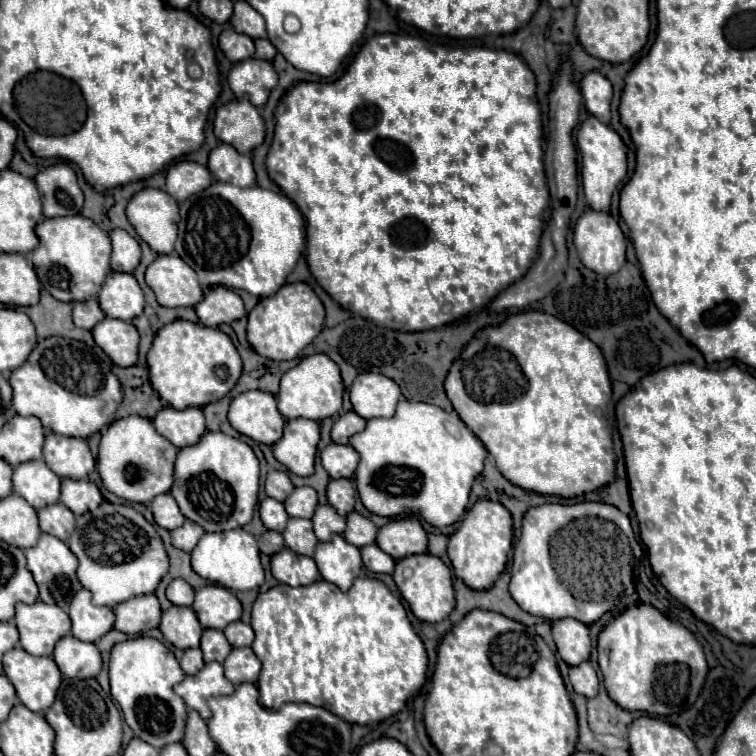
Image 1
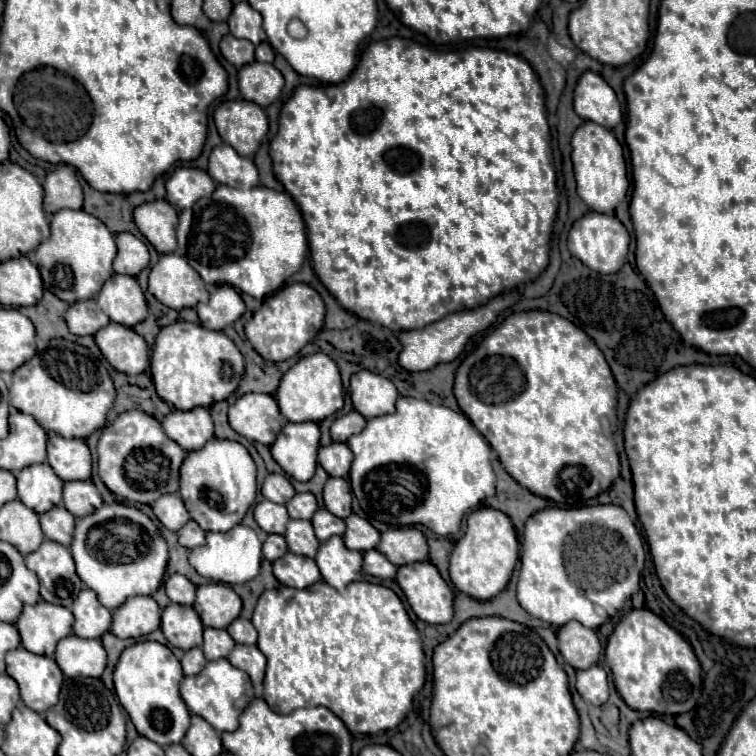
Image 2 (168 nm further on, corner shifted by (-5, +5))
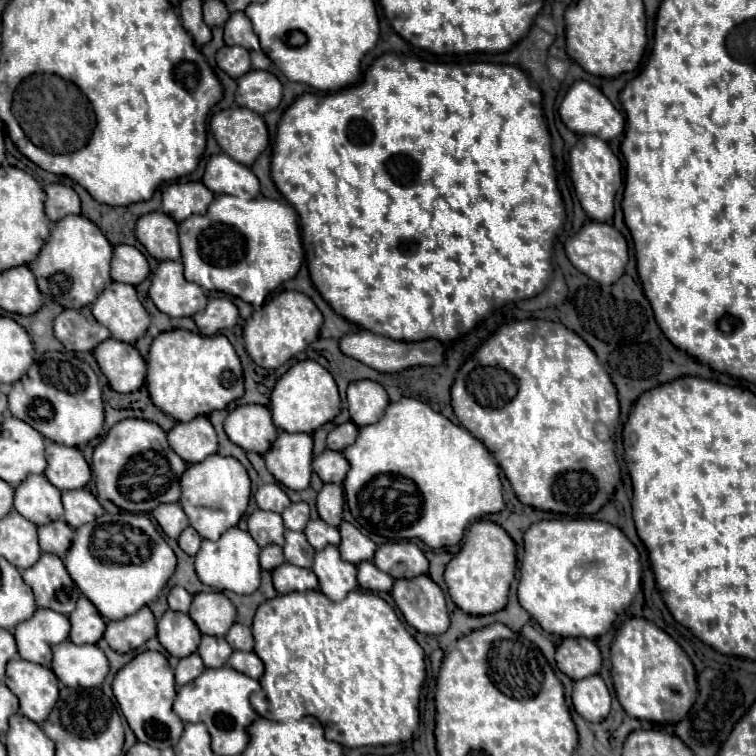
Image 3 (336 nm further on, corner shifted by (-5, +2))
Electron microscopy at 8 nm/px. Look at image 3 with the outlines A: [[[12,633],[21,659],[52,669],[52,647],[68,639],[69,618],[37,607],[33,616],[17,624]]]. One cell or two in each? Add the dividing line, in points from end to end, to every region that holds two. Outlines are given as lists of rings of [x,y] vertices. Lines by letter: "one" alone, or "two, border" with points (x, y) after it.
A: one

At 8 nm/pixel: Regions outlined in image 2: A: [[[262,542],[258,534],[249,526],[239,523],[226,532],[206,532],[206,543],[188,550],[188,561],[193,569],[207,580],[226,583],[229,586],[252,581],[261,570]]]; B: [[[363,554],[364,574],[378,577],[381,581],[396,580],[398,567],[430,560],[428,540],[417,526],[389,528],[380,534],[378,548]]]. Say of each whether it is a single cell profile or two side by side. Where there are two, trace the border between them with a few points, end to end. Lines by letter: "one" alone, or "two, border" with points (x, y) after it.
A: one
B: two, border (377, 549), (388, 558), (397, 568)

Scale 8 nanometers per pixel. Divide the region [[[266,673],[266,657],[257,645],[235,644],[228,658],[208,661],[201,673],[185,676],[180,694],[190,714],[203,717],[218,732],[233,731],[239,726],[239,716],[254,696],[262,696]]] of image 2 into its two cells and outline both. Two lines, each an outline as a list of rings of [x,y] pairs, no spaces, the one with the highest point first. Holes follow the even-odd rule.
[[[235,644],[228,656],[233,667],[245,671],[253,684],[256,696],[262,696],[262,683],[266,673],[266,657],[257,645]]]
[[[228,658],[208,661],[201,673],[185,676],[180,684],[180,694],[190,714],[203,717],[218,732],[233,731],[239,726],[239,716],[256,696],[249,675],[233,667]]]

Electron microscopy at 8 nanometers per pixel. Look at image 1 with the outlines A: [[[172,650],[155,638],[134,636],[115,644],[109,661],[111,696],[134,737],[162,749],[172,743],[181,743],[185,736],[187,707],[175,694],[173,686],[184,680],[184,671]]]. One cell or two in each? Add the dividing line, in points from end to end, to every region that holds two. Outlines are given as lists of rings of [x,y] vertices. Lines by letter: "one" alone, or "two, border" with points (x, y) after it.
A: one

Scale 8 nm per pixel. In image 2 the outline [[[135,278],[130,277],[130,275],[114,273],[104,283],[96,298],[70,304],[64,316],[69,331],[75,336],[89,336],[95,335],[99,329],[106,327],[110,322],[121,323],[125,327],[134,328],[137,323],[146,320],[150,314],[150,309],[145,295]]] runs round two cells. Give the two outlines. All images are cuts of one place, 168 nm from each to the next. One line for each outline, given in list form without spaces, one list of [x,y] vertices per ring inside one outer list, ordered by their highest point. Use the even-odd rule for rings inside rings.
[[[114,273],[94,298],[110,322],[134,328],[150,314],[148,302],[135,278]]]
[[[94,298],[70,304],[64,319],[69,331],[75,336],[95,335],[99,329],[110,323],[109,317],[99,309]]]

